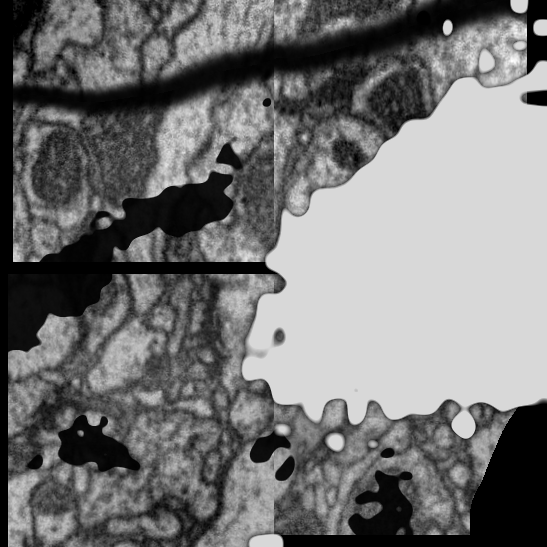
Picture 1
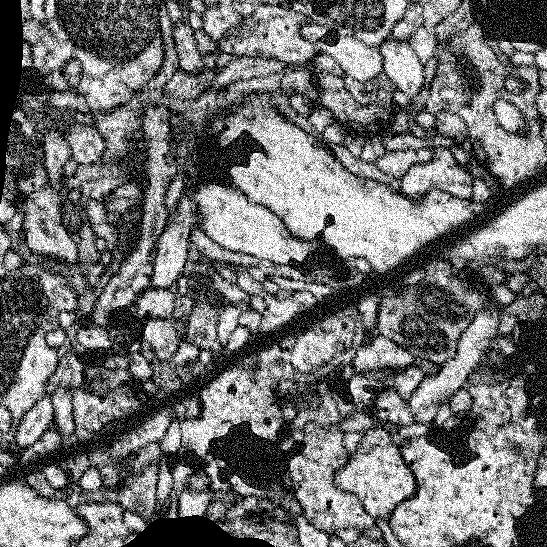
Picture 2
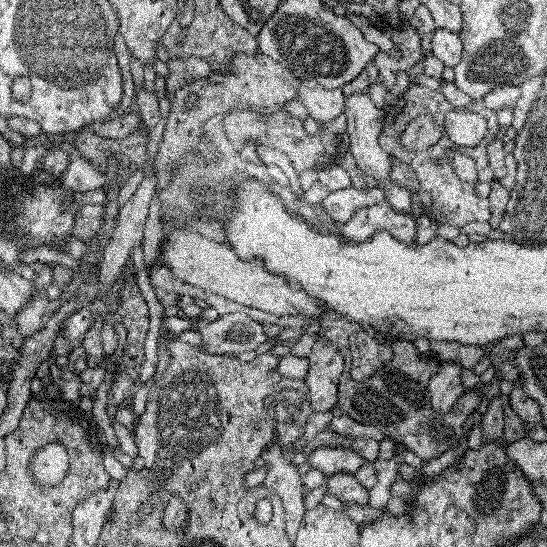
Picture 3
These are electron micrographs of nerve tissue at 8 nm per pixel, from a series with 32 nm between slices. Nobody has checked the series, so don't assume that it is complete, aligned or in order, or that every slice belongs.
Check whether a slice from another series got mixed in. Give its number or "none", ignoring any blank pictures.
1

